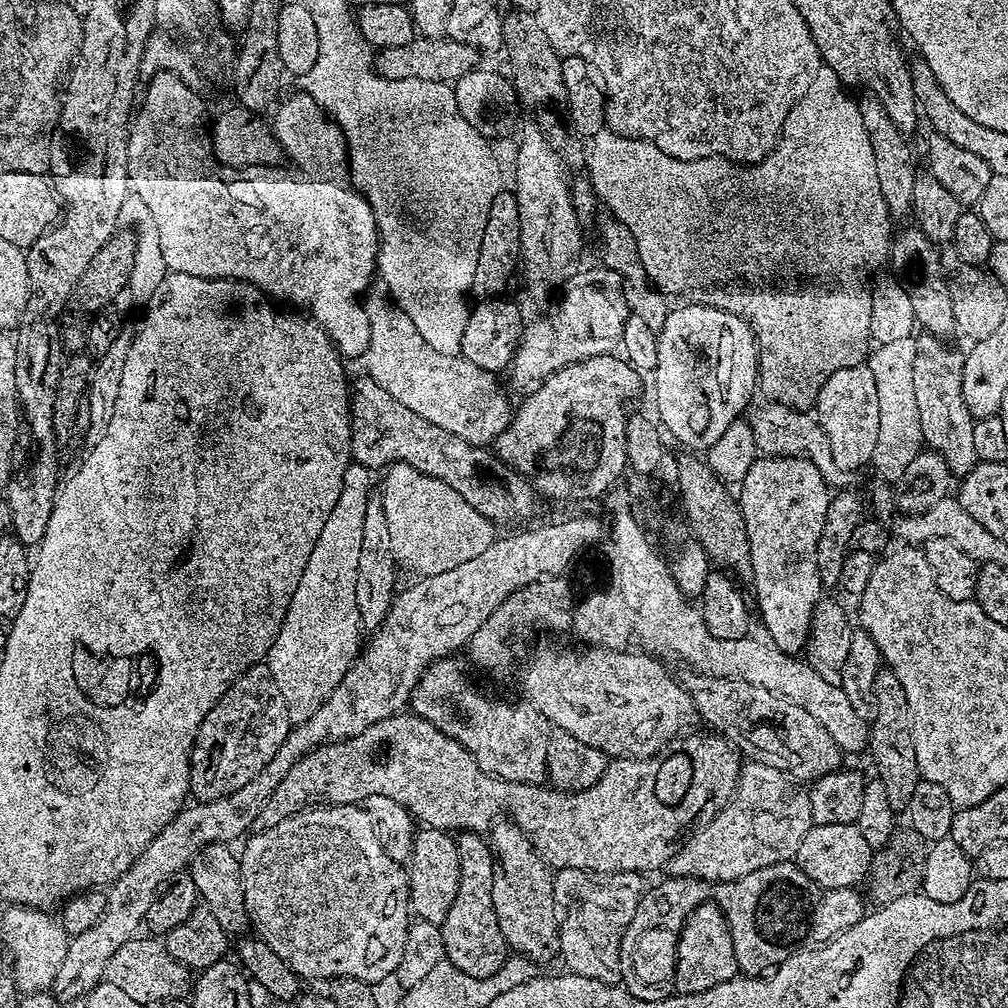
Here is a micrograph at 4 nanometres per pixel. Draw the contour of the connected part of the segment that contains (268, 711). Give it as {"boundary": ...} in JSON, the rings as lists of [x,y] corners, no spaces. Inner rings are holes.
{"boundary":[[[261,662],[248,668],[230,687],[226,694],[206,714],[198,734],[194,738],[190,757],[191,795],[197,801],[218,800],[234,794],[250,782],[267,766],[270,758],[278,754],[278,746],[288,737],[290,721],[286,710],[286,698],[278,690],[272,671]]]}

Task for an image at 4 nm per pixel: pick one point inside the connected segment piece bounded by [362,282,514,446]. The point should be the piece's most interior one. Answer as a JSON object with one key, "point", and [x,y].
{"point":[442,387]}

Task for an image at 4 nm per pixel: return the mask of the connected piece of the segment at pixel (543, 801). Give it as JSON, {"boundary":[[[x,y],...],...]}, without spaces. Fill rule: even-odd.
{"boundary":[[[397,714],[395,716],[391,716],[390,718],[382,718],[382,722],[374,722],[374,726],[366,726],[366,730],[362,730],[362,734],[358,734],[354,738],[350,738],[349,740],[342,740],[338,741],[336,743],[330,743],[330,744],[322,744],[319,748],[316,748],[313,750],[313,752],[308,752],[304,756],[301,756],[300,761],[297,762],[295,766],[290,770],[290,774],[286,774],[286,778],[282,778],[282,782],[278,782],[278,790],[274,790],[274,794],[270,794],[270,798],[266,802],[266,806],[262,806],[262,810],[258,814],[256,818],[254,818],[254,822],[251,826],[251,831],[253,833],[258,832],[265,832],[266,830],[270,830],[274,826],[278,826],[278,822],[282,822],[285,820],[287,816],[294,816],[298,812],[305,811],[313,806],[327,806],[329,804],[360,804],[361,802],[367,801],[368,797],[373,796],[374,794],[386,794],[386,798],[394,798],[394,802],[398,802],[403,808],[407,808],[408,812],[420,823],[421,825],[427,826],[429,828],[435,828],[441,832],[446,832],[449,834],[456,834],[456,833],[462,833],[462,832],[476,832],[479,834],[484,834],[491,829],[492,825],[497,823],[501,819],[501,817],[507,818],[511,823],[517,824],[523,832],[528,835],[530,838],[530,842],[534,847],[536,848],[536,853],[538,853],[539,856],[542,857],[544,861],[547,862],[553,869],[559,870],[562,868],[577,868],[578,870],[586,870],[587,872],[598,872],[601,874],[611,874],[613,872],[638,872],[641,874],[647,873],[647,868],[655,868],[656,870],[663,869],[665,865],[662,862],[662,858],[666,858],[665,856],[654,856],[654,848],[648,848],[648,832],[644,832],[646,828],[640,828],[638,826],[638,822],[635,818],[628,818],[628,820],[625,822],[625,824],[620,824],[619,816],[620,812],[618,809],[615,808],[615,804],[620,808],[620,810],[628,809],[630,810],[630,758],[620,758],[620,760],[617,762],[615,761],[614,767],[610,766],[608,767],[605,772],[604,776],[602,778],[598,778],[598,782],[594,782],[594,786],[590,786],[589,788],[583,788],[580,792],[561,792],[559,788],[555,786],[545,786],[544,784],[519,784],[518,782],[510,782],[509,780],[503,780],[502,778],[498,778],[497,776],[492,776],[489,774],[486,770],[482,770],[482,766],[478,766],[478,762],[475,758],[470,754],[470,750],[466,750],[466,746],[462,746],[460,743],[458,743],[457,740],[454,738],[450,738],[448,735],[446,735],[445,732],[442,730],[438,730],[438,726],[434,726],[430,722],[426,722],[422,719],[422,717],[417,716],[415,714]]]}

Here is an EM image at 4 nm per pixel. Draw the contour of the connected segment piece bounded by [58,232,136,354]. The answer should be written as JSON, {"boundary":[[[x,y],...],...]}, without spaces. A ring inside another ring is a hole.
{"boundary":[[[122,232],[112,235],[94,254],[90,261],[90,266],[86,266],[82,278],[70,290],[70,298],[66,298],[66,306],[62,310],[58,321],[58,340],[68,354],[80,354],[84,352],[84,343],[88,333],[88,322],[93,316],[98,315],[103,308],[111,308],[117,302],[120,292],[122,293],[128,287],[128,274],[133,266],[133,258],[136,253],[136,242],[131,233],[122,234]]]}

